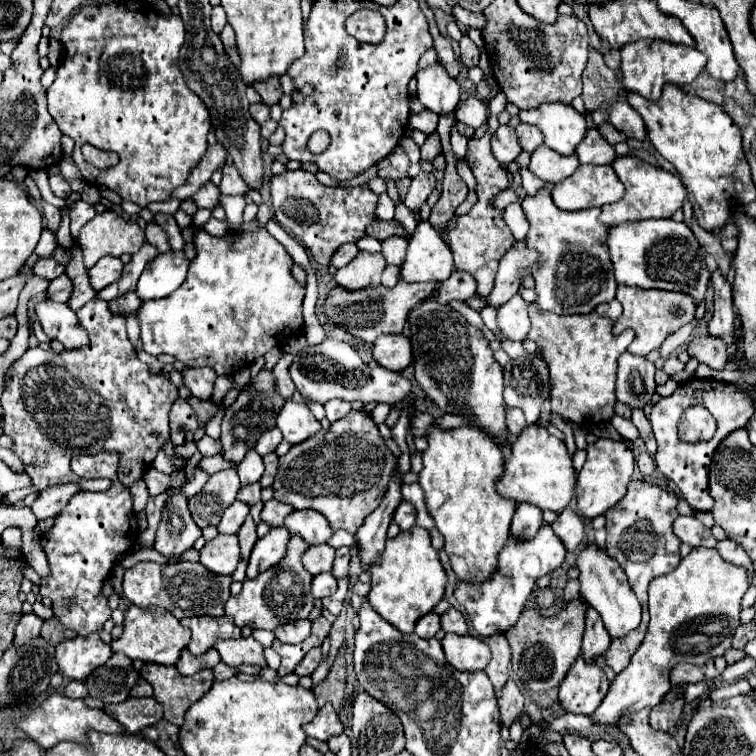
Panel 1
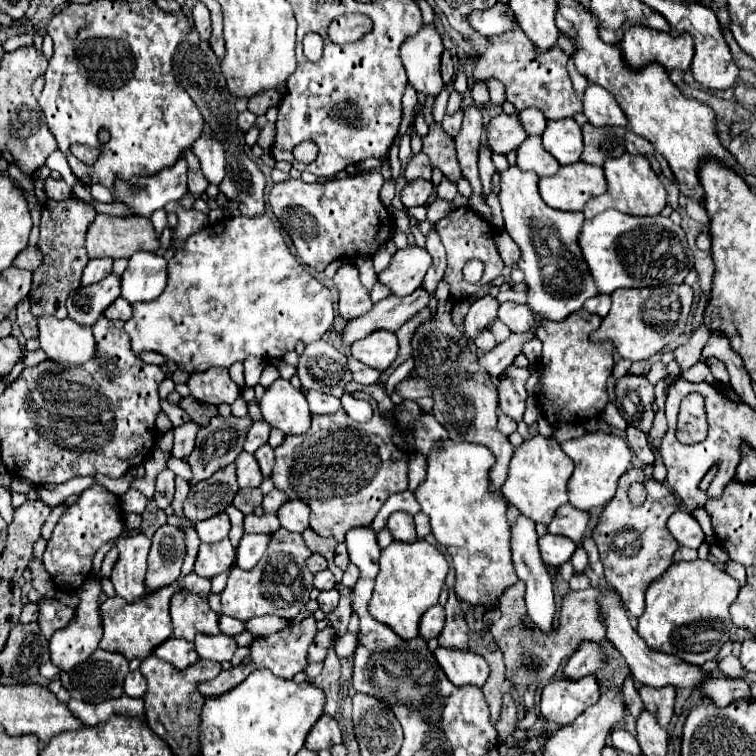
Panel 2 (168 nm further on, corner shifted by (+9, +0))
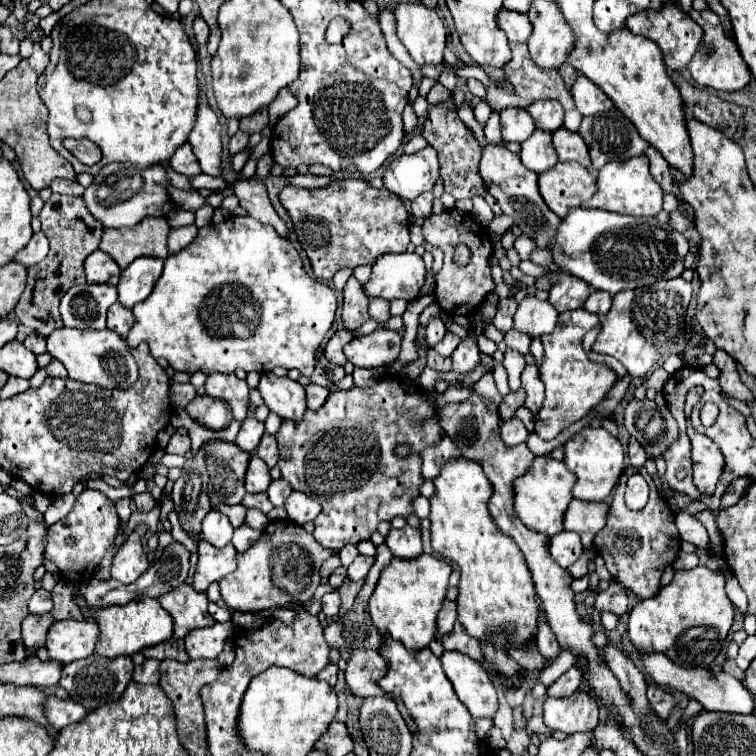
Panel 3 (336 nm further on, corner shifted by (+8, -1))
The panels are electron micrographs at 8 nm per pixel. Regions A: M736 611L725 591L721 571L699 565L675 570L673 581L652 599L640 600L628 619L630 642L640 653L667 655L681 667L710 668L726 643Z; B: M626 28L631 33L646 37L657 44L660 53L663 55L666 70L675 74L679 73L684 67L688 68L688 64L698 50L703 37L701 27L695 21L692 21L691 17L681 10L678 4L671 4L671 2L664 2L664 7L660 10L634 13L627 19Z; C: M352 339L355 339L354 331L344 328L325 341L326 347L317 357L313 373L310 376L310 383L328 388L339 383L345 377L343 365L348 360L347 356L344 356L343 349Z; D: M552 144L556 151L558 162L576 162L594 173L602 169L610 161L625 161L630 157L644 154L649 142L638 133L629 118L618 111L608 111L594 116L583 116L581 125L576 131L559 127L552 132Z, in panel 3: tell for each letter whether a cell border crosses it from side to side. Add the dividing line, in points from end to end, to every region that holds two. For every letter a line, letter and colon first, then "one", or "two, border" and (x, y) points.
A: one
B: one
C: two, border (322, 353), (332, 360), (342, 366)
D: two, border (578, 132), (588, 149), (590, 167)

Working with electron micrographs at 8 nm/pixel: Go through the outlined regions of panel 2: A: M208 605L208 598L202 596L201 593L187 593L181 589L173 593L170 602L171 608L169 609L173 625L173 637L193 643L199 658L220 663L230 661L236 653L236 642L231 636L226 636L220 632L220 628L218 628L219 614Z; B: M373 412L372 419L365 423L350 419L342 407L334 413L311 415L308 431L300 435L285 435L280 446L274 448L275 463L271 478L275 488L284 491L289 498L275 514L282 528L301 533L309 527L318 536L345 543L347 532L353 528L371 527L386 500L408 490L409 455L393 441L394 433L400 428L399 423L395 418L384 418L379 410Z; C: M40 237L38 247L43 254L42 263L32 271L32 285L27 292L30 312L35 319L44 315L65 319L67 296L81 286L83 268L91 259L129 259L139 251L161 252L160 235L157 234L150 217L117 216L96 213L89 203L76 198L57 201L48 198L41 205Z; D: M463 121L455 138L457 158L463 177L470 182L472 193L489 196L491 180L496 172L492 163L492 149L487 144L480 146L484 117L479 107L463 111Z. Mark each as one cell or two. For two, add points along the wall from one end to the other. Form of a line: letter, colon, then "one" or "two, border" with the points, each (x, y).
A: two, border (220, 633), (199, 633), (193, 639), (193, 642)
B: two, border (289, 499), (301, 499), (309, 508), (309, 526)
C: two, border (97, 213), (93, 222), (87, 228), (84, 239), (86, 252), (91, 258)
D: two, border (479, 145), (478, 174), (483, 194)

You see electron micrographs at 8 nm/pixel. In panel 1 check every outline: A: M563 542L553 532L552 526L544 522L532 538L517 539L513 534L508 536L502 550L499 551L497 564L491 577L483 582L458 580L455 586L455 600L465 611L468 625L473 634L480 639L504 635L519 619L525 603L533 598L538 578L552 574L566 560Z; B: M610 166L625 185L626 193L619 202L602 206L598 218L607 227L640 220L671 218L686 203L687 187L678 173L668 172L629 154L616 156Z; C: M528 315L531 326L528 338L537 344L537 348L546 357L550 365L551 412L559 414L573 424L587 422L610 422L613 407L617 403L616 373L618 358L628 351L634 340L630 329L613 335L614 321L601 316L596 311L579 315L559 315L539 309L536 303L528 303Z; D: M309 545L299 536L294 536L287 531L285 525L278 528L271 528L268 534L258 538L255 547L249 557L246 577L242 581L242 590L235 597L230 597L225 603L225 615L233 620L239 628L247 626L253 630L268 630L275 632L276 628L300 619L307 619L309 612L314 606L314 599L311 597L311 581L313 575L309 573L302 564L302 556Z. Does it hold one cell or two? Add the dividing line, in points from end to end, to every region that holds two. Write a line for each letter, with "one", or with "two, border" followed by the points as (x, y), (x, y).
A: one
B: one
C: one
D: two, border (291, 534), (286, 546), (286, 553), (277, 565), (261, 571), (252, 578), (245, 577)

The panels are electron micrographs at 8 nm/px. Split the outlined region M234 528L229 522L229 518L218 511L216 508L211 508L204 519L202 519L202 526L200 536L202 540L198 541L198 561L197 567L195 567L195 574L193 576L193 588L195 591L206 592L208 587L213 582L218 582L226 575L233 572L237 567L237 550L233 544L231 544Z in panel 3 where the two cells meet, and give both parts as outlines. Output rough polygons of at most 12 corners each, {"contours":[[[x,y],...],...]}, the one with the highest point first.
{"contours":[[[211,508],[202,519],[200,536],[214,547],[231,543],[229,518]],[[198,541],[195,591],[206,592],[237,567],[237,550]]]}

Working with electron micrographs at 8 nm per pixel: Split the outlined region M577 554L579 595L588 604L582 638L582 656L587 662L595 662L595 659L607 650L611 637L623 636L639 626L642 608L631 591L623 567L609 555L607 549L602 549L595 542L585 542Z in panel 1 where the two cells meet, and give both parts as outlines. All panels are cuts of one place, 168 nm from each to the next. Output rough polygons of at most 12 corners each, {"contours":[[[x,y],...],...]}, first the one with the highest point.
{"contours":[[[595,542],[577,554],[579,595],[610,637],[642,608],[621,564]],[[588,606],[582,656],[595,662],[611,637],[597,610]]]}

